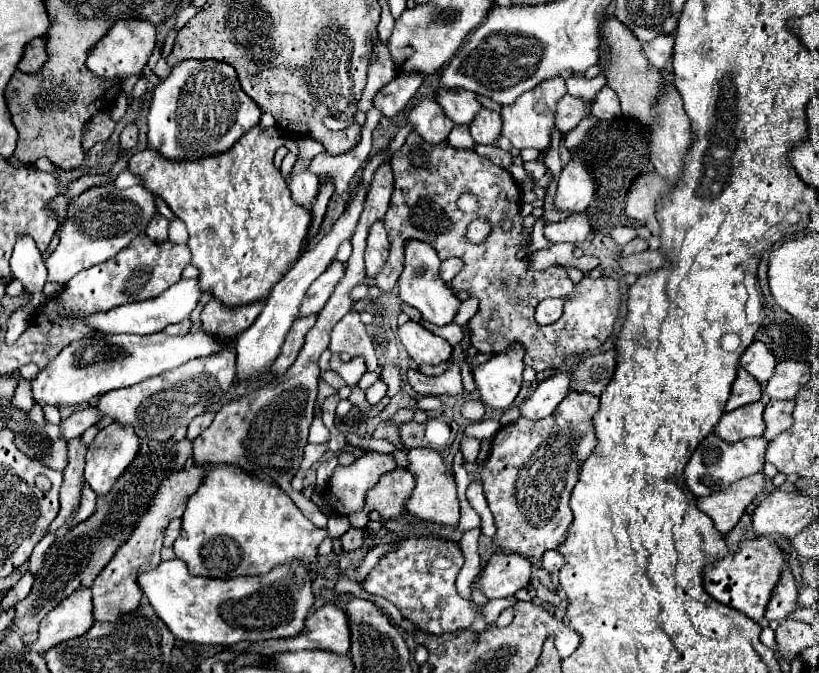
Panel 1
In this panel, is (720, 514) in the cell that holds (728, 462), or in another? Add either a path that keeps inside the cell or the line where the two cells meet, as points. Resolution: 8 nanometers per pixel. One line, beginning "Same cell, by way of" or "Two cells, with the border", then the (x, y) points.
Two cells, with the border (694, 498), (710, 496), (715, 492), (729, 488), (729, 486), (743, 478), (748, 478), (753, 474), (763, 471)

